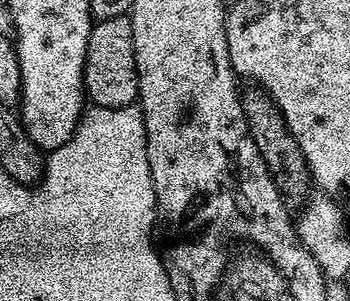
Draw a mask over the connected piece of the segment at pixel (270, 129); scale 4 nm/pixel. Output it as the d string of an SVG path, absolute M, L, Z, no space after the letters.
M256 86L248 89L250 90L245 89L241 95L243 114L247 118L247 128L255 147L258 148L259 155L262 156L276 186L289 203L307 201L313 193L311 190L314 190L314 183L301 149L298 148L297 141L285 124L284 114L264 90Z

